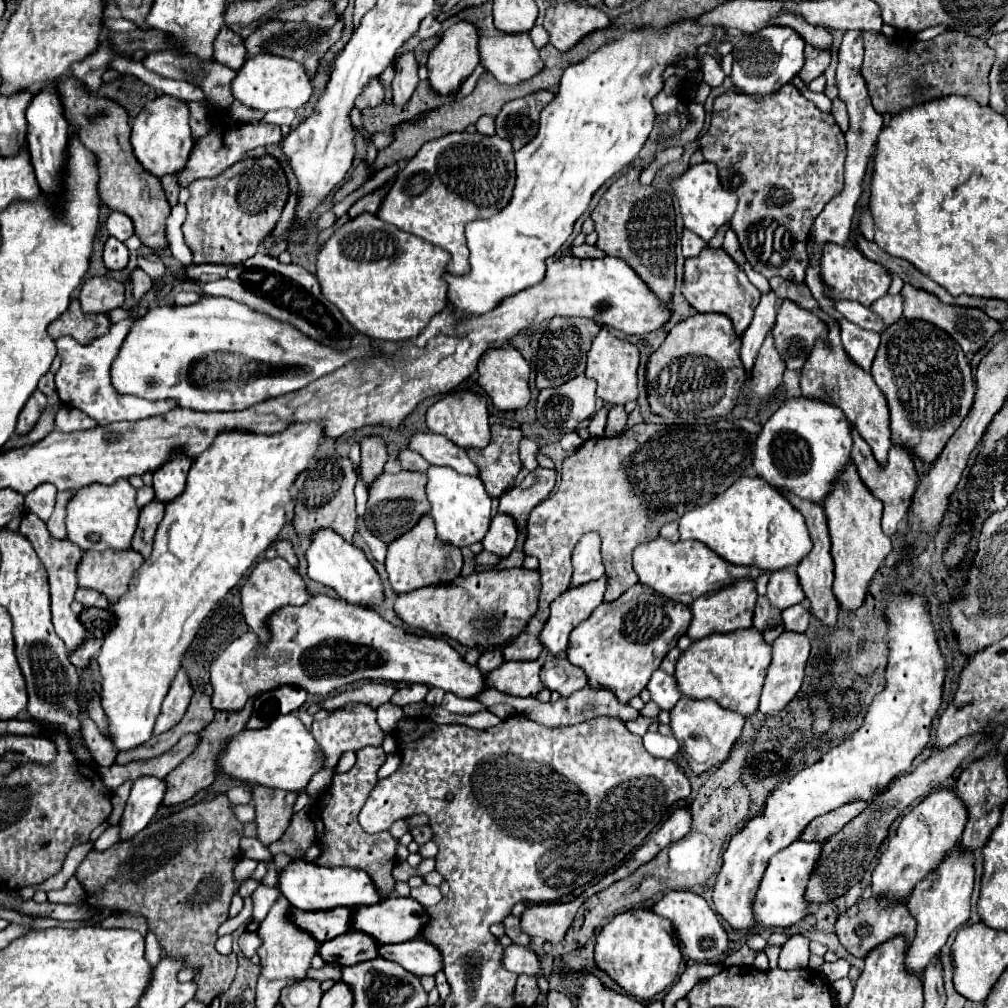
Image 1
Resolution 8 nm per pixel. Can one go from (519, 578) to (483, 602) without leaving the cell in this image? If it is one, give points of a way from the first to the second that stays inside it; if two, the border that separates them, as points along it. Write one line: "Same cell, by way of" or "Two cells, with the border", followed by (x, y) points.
Same cell, by way of (518, 573)

